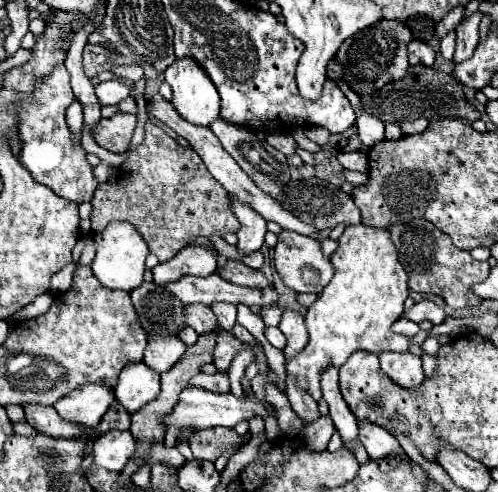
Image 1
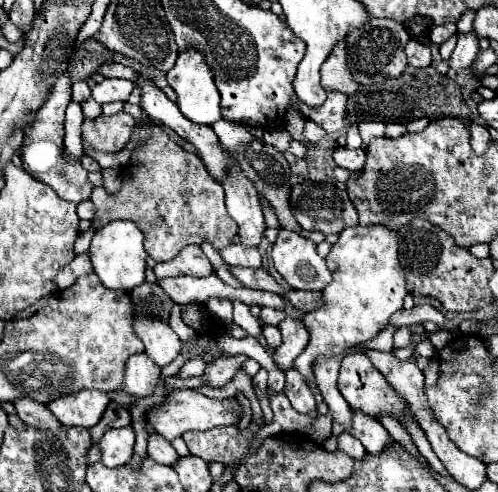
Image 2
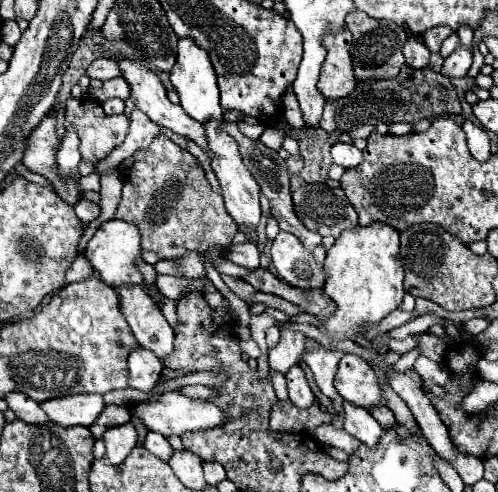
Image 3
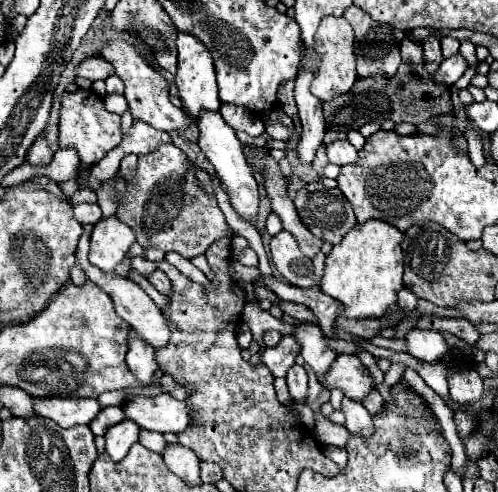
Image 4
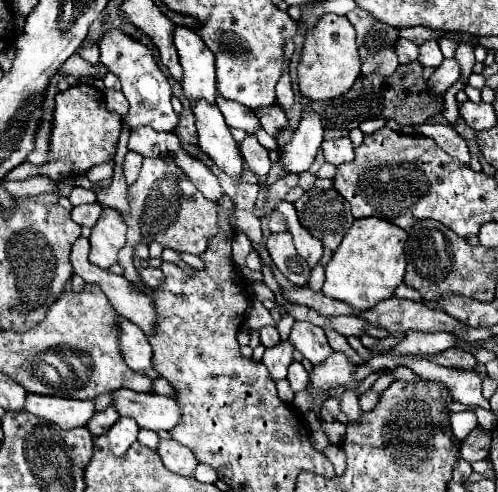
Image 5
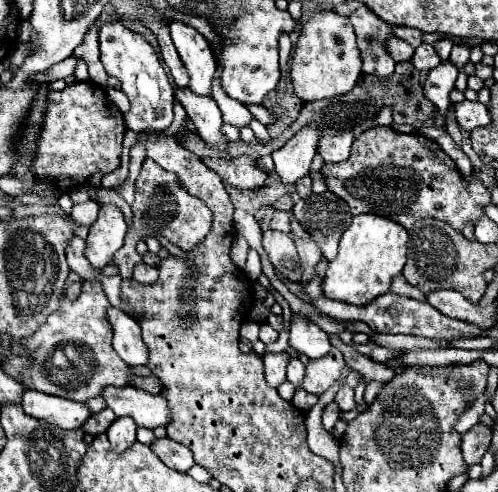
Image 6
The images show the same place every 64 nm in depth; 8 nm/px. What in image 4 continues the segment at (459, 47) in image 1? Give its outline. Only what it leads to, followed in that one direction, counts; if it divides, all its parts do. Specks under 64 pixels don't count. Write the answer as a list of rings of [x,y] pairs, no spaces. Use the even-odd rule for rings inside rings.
[[[452,56],[452,58],[442,60],[440,68],[436,70],[436,74],[432,78],[436,78],[436,82],[440,82],[444,86],[452,86],[466,72],[466,68],[468,68],[468,64],[462,56]]]

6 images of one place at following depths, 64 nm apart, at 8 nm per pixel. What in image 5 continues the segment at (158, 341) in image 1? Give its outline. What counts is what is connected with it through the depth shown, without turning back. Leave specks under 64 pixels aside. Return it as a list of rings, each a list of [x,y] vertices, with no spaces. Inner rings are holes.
[[[80,236],[80,238],[72,244],[70,264],[72,264],[74,274],[78,274],[80,278],[84,278],[84,282],[94,282],[94,284],[98,284],[98,286],[102,288],[102,292],[108,296],[112,308],[114,308],[120,316],[132,320],[132,322],[138,324],[146,334],[150,334],[150,332],[154,330],[154,324],[156,324],[156,312],[154,312],[154,306],[152,306],[152,302],[148,300],[148,296],[142,294],[142,292],[138,292],[136,288],[132,288],[132,284],[130,284],[124,276],[116,276],[116,274],[112,274],[112,272],[108,272],[108,270],[102,270],[102,268],[98,268],[98,266],[90,264],[90,260],[88,260],[88,248],[90,248],[90,244],[88,244],[88,238],[84,238],[84,236]]]

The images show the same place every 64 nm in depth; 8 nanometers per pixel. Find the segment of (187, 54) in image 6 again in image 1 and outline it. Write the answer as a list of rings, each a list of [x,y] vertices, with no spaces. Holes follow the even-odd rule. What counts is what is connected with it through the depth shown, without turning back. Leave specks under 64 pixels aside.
[[[176,60],[164,72],[164,76],[174,92],[172,104],[184,120],[196,126],[208,126],[218,118],[218,90],[208,80],[208,74],[204,74],[204,68],[196,64],[196,60]]]

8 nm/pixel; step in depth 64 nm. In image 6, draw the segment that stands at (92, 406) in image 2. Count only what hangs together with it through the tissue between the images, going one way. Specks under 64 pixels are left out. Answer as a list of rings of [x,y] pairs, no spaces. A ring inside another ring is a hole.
[[[24,390],[22,408],[28,416],[50,422],[62,430],[80,428],[90,416],[86,404],[60,396],[50,396],[38,390]]]

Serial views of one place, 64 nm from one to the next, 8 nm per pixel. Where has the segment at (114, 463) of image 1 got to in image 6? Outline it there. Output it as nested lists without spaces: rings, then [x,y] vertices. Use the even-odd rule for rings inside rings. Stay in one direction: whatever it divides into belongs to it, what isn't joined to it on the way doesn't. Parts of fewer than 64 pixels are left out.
[[[116,418],[112,422],[112,426],[106,432],[112,448],[116,452],[124,452],[126,448],[130,448],[136,442],[136,424],[132,418]]]

